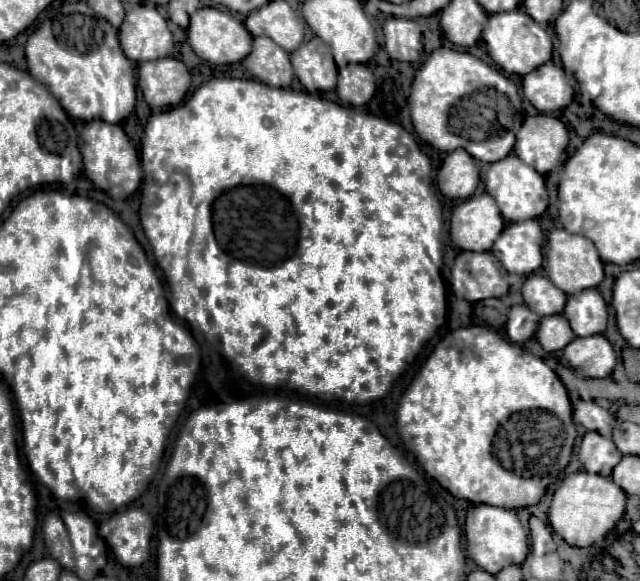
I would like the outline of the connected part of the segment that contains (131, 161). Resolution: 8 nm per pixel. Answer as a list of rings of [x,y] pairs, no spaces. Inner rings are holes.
[[[89,121],[79,135],[79,149],[85,163],[85,175],[113,199],[125,199],[137,191],[141,183],[141,167],[135,147],[119,125],[105,121]]]

